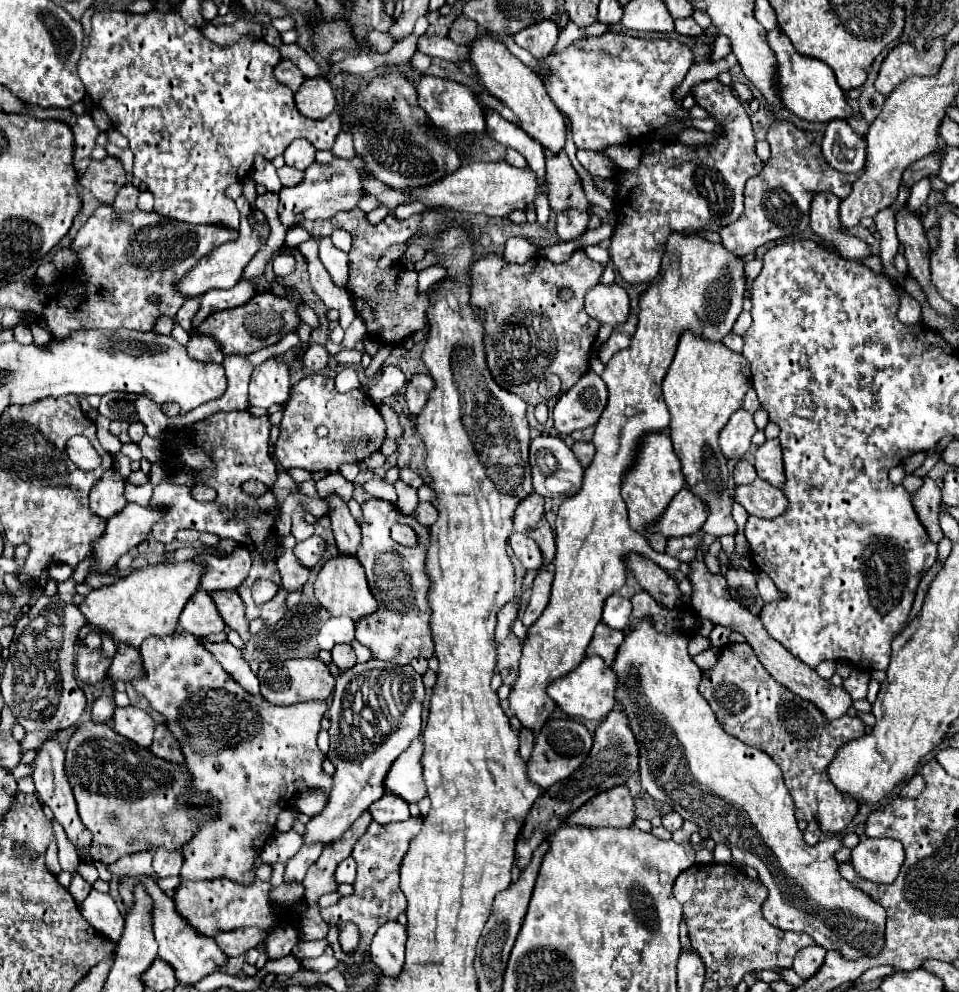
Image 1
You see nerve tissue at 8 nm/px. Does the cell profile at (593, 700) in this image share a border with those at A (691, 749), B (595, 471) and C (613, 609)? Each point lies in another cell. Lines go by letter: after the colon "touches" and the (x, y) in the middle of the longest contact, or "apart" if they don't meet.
A: touches (619, 682)
B: touches (560, 678)
C: apart

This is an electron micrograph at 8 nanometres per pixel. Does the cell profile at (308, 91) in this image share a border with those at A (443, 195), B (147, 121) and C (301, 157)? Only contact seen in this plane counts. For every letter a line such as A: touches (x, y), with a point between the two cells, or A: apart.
A: apart
B: touches (308, 116)
C: apart

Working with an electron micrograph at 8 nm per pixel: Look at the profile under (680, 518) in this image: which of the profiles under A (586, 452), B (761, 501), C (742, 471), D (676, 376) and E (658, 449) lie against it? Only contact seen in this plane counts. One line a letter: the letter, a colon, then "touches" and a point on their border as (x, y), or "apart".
A: apart
B: apart
C: apart
D: touches (703, 502)
E: touches (661, 517)

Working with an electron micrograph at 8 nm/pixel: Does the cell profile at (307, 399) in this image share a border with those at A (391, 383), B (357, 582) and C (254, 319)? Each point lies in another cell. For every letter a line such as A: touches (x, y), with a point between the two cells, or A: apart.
A: touches (371, 399)
B: apart
C: apart

